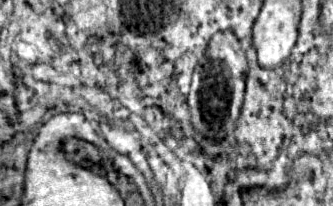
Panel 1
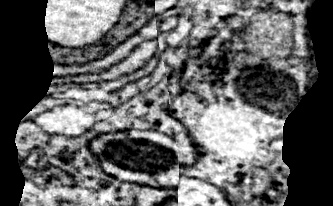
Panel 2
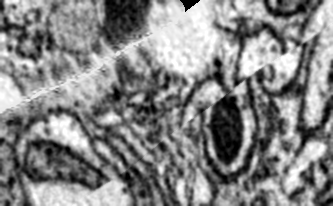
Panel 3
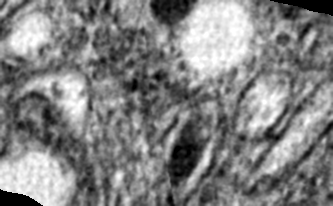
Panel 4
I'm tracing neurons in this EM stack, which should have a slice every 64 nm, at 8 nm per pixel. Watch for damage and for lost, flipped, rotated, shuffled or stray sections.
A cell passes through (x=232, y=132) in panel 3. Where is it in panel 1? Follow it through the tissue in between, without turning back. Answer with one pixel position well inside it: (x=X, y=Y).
(x=218, y=87)

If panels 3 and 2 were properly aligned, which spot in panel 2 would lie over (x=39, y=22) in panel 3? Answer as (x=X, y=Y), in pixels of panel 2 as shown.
(x=280, y=2)

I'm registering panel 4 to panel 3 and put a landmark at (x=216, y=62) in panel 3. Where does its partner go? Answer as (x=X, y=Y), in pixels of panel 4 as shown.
(x=233, y=71)

